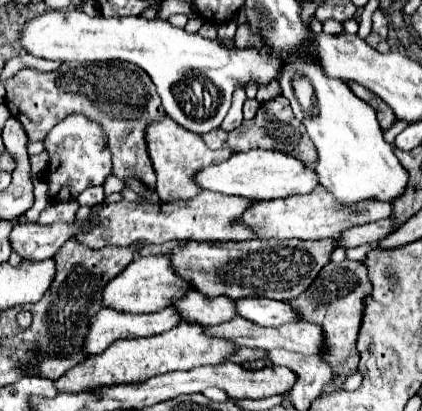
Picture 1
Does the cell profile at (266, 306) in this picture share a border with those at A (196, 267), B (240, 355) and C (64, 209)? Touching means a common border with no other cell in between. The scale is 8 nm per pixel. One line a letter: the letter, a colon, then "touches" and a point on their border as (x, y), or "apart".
A: touches (261, 296)
B: apart
C: apart

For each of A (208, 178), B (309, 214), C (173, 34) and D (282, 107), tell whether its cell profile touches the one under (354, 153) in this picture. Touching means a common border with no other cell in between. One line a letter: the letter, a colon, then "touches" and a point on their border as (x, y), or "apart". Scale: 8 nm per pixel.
A: touches (315, 175)
B: touches (339, 202)
C: touches (282, 70)
D: touches (303, 125)

